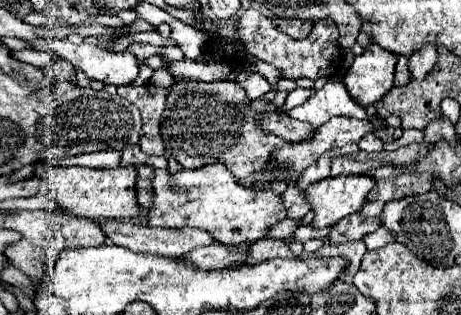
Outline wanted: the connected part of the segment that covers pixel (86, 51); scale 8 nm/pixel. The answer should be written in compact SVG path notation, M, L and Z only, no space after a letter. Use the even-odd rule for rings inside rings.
M33 38L27 42L31 48L35 50L47 50L47 52L53 52L57 54L59 58L65 58L69 60L75 70L83 70L87 74L87 78L91 80L99 80L103 84L113 84L113 86L121 86L121 84L131 84L135 80L135 76L139 74L139 66L137 66L137 58L131 54L131 52L109 52L105 48L99 48L97 44L89 44L89 42L83 42L83 44L73 44L69 40L59 40L59 38L53 38L53 40L47 40L47 38Z

